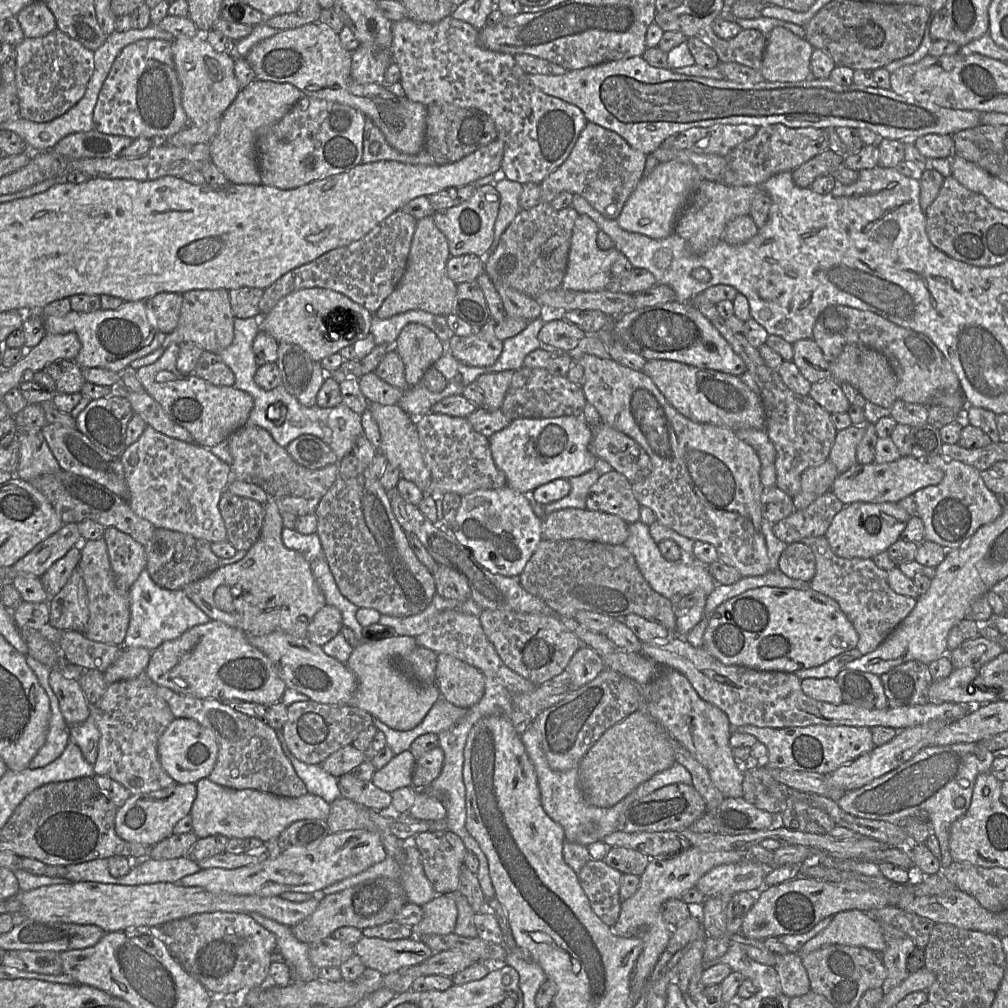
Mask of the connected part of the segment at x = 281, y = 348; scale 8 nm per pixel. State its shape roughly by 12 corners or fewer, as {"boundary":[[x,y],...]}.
{"boundary":[[279,343],[282,385],[298,397],[314,361],[300,346]]}

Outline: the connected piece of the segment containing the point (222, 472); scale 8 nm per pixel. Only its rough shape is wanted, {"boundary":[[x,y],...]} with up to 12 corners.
{"boundary":[[147,425],[119,459],[156,529],[227,540],[231,468]]}

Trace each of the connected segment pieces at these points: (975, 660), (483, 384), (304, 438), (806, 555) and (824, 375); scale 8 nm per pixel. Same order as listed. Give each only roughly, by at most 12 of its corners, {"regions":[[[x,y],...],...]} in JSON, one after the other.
{"regions":[[[980,635],[948,655],[954,669],[980,668],[1003,651]],[[514,372],[484,373],[475,383],[481,407],[501,409]],[[303,434],[285,449],[311,470],[338,463],[334,451]],[[802,542],[787,544],[778,570],[809,583],[815,556]],[[813,338],[797,340],[794,364],[811,384],[831,377]]]}

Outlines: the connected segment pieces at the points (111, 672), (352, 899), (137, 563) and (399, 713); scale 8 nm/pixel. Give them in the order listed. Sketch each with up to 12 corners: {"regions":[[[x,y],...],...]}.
{"regions":[[[123,648],[104,672],[108,684],[145,674],[151,651]],[[367,880],[322,897],[291,930],[310,945],[351,926],[394,921],[399,880]],[[105,529],[117,589],[129,593],[146,568],[145,546]],[[398,635],[359,643],[346,663],[348,704],[411,730],[439,699],[398,666],[418,645]]]}

